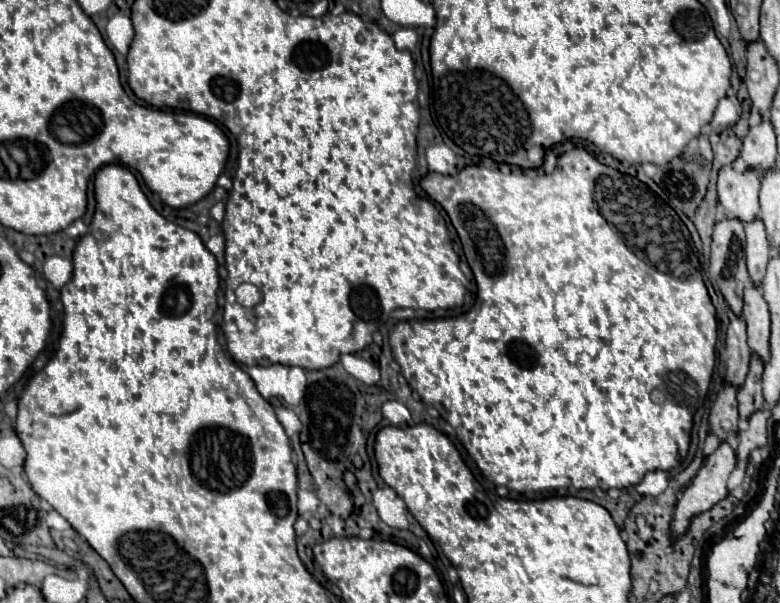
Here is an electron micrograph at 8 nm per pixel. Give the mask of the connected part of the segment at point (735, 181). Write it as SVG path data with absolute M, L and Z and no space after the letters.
M723 166L719 170L717 190L723 206L723 216L749 222L759 214L759 188L761 178L755 168Z

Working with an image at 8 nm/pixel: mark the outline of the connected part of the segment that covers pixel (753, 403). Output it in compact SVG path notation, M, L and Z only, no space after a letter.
M751 356L751 366L749 374L737 390L737 402L739 402L739 416L749 418L755 410L763 408L763 386L761 386L761 376L763 376L763 360L759 356Z

